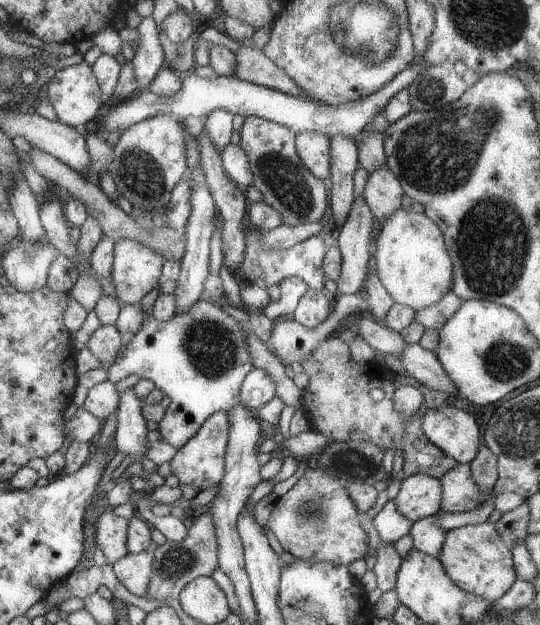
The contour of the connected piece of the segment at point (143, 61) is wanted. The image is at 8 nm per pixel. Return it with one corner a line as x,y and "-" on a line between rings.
151,16
143,17
136,30
139,34
139,43
130,66
138,93
147,90
156,73
162,68
164,53
158,40
156,23

